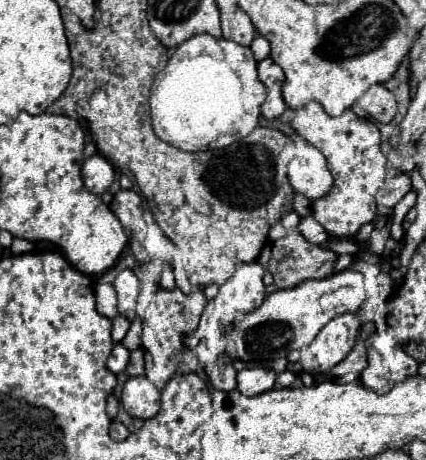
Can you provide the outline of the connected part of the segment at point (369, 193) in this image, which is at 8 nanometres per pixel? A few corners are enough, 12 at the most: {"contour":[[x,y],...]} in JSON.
{"contour":[[314,102],[290,126],[322,152],[330,190],[312,202],[332,240],[376,218],[388,156],[372,120]]}

